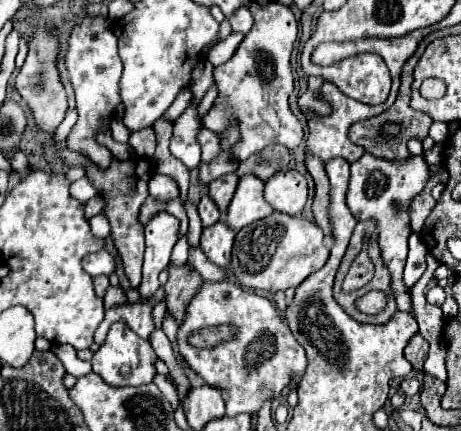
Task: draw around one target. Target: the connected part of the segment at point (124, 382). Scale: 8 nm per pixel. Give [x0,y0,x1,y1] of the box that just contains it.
[92,322,156,386]

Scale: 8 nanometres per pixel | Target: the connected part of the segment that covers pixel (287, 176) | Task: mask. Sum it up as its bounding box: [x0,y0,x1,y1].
[264,170,308,216]

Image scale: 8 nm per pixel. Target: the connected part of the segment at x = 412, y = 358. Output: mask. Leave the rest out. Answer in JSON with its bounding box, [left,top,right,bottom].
[406,334,428,370]

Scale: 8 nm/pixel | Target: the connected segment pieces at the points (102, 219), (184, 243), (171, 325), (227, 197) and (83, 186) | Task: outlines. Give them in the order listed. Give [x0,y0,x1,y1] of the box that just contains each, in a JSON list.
[[90,214,110,238],[170,234,188,266],[162,314,178,352],[208,174,238,218],[70,177,97,202]]

